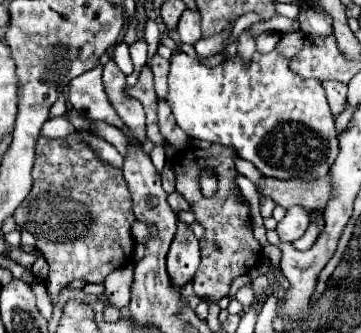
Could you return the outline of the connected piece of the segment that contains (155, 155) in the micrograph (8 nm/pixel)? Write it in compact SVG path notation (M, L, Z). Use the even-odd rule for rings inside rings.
M154 146L154 150L152 150L150 158L152 158L152 164L154 164L156 172L158 172L158 174L162 174L162 168L164 168L164 164L166 164L166 156L164 156L164 148L162 148L162 146Z

